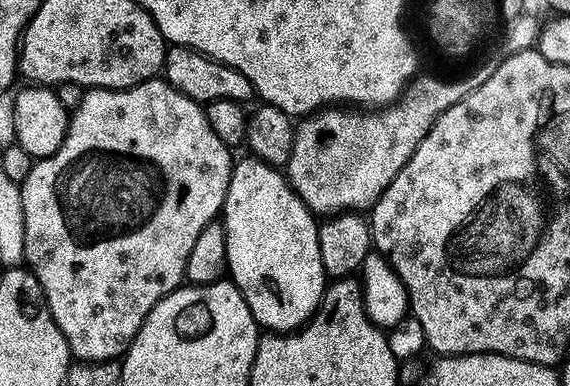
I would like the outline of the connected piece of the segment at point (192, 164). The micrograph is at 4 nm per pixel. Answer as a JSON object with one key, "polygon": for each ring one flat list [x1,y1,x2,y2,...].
{"polygon":[[151,79,131,89,87,88,83,92,80,103,69,114,64,143,60,143,52,155,37,158,32,171,28,171,28,179,24,179,20,186,24,207,24,261,44,291,52,319,56,319,56,327,60,327,66,337,71,358,79,362,118,361,130,348,152,307,183,284,188,255,192,255,196,238,222,212,232,168,230,153,231,146,220,143,216,131,208,127,205,108,173,89,164,79]]}

